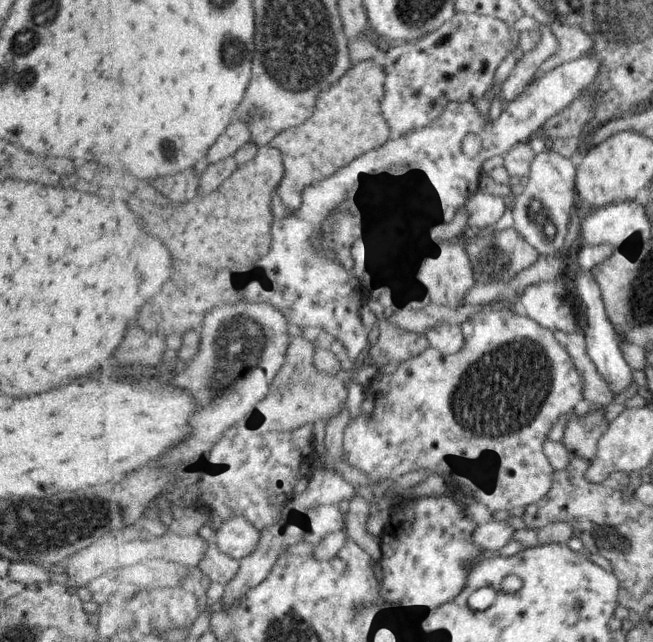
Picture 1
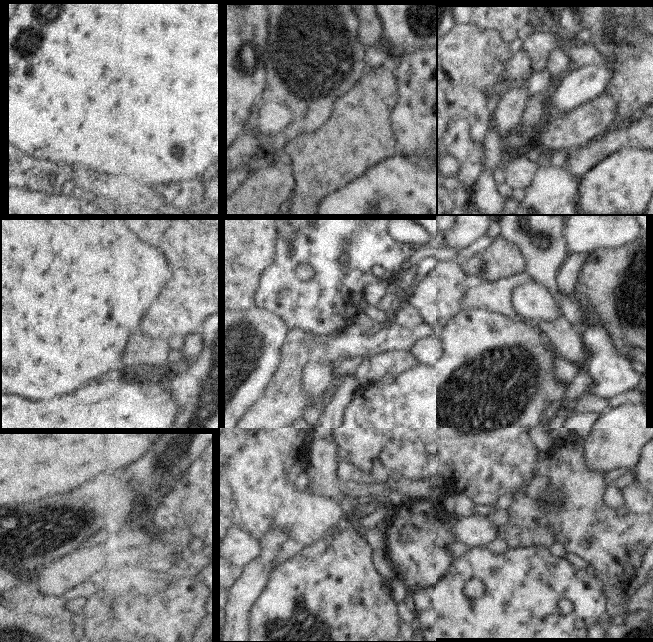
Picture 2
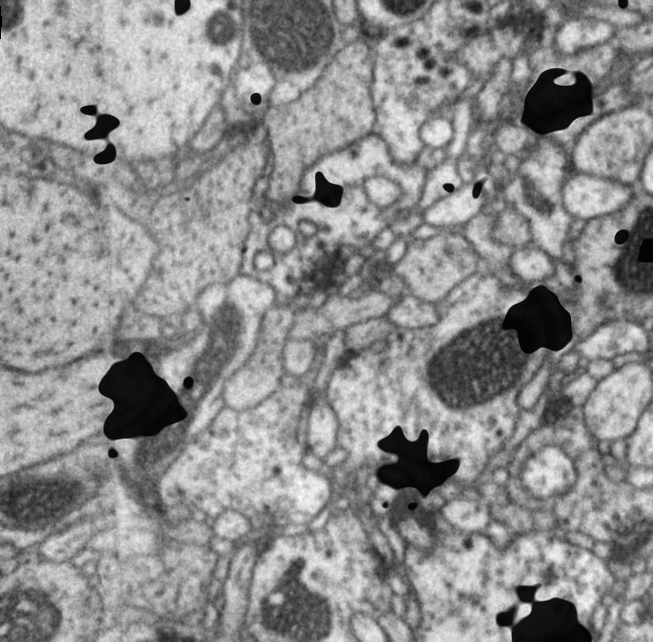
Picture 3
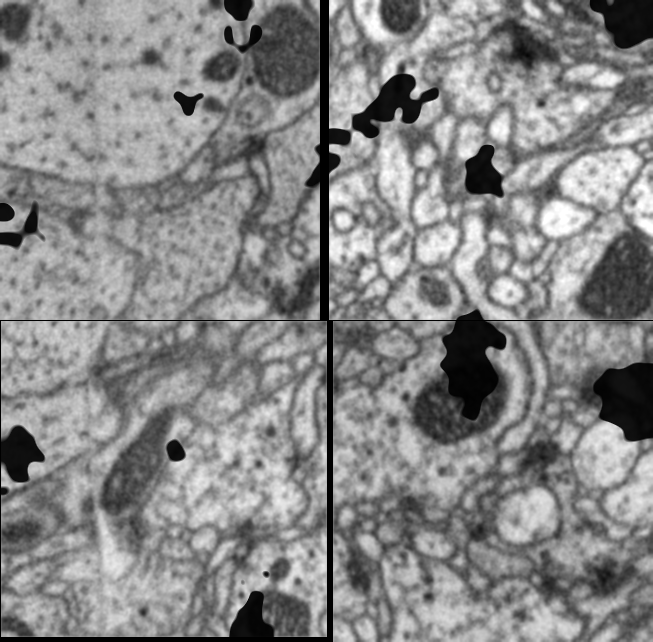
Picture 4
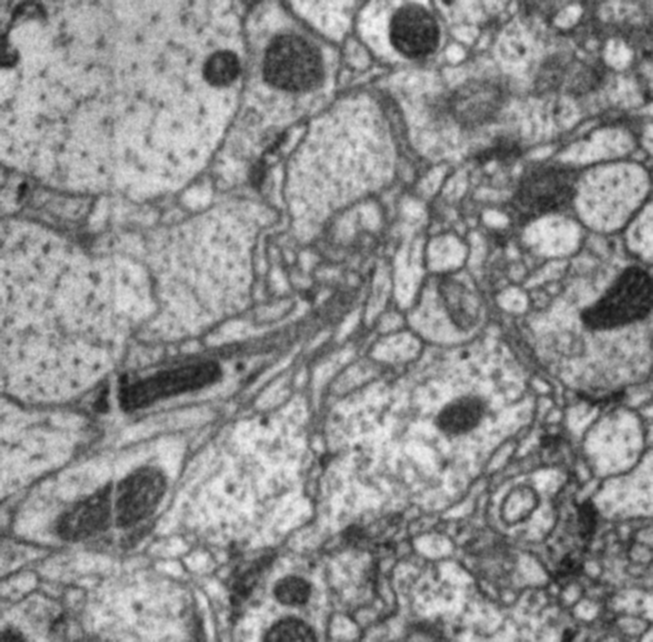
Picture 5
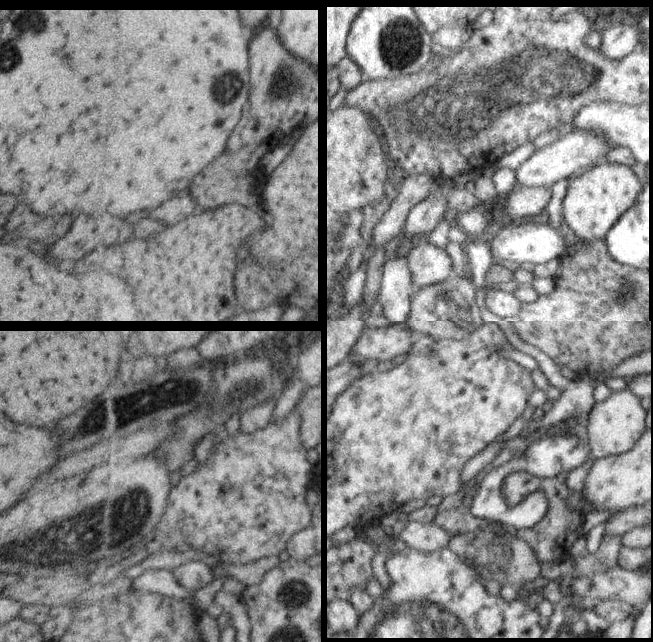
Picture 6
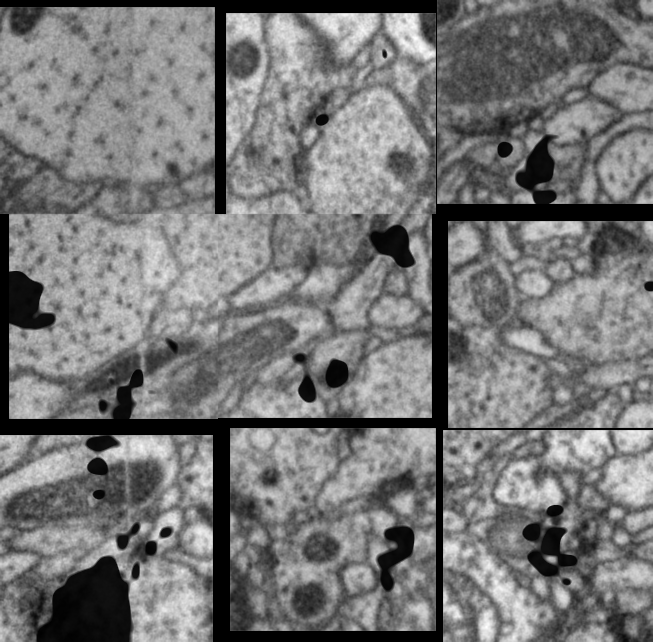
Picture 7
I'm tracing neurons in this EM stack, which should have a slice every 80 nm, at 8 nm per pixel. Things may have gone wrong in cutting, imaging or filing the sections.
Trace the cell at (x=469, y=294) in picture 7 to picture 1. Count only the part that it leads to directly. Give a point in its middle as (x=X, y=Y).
(x=447, y=275)

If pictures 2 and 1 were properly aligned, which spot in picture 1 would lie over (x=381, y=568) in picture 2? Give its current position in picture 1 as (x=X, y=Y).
(x=374, y=581)

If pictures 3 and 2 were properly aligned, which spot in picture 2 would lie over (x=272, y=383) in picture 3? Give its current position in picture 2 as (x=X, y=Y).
(x=280, y=409)

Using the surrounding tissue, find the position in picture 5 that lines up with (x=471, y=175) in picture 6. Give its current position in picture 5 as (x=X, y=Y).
(x=483, y=170)

